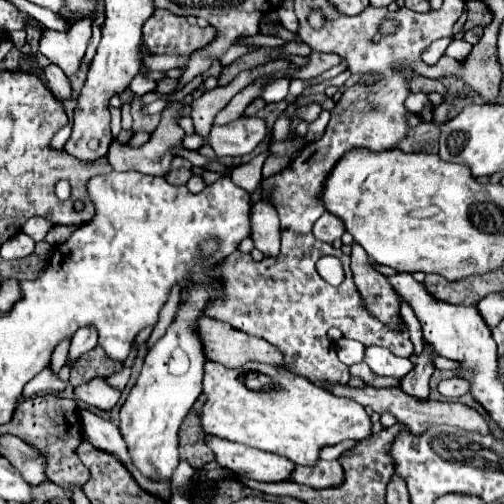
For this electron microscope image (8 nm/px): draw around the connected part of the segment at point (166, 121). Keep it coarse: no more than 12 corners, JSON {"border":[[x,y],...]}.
{"border":[[184,102],[164,108],[158,128],[140,148],[112,142],[114,170],[166,176],[182,144]]}

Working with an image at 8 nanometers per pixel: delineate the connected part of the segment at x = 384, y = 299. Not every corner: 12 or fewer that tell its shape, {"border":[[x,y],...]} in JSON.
{"border":[[352,244],[352,276],[364,308],[400,328],[400,298]]}

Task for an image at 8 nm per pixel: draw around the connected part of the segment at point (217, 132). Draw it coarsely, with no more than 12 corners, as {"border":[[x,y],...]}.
{"border":[[266,120],[212,126],[218,156],[246,156],[266,138]]}

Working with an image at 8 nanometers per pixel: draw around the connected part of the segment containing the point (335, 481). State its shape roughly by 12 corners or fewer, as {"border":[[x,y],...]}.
{"border":[[318,460],[296,466],[290,480],[296,484],[332,488],[342,484],[338,460]]}

